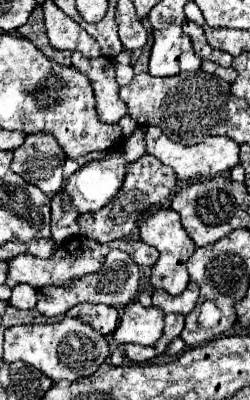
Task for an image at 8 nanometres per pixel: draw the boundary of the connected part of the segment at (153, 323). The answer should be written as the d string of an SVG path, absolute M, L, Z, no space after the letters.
M130 302L120 318L114 332L116 344L136 342L140 346L152 346L164 332L164 312L156 306L142 306L140 302Z

